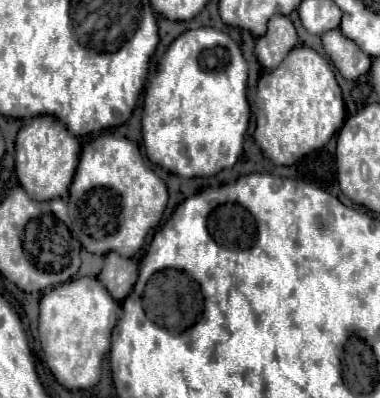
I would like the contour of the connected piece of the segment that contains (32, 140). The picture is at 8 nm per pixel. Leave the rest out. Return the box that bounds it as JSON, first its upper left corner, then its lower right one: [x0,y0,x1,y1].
[16,115,80,201]

